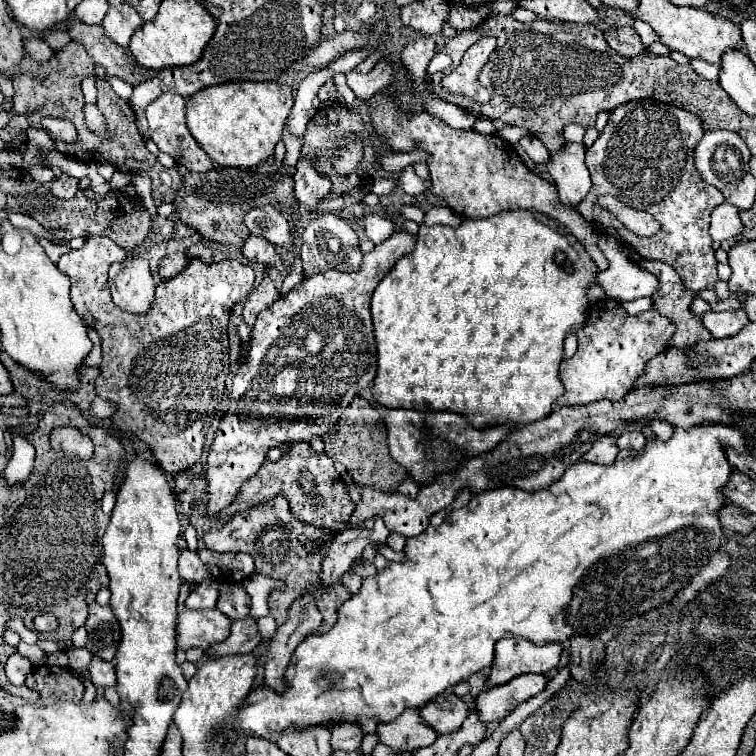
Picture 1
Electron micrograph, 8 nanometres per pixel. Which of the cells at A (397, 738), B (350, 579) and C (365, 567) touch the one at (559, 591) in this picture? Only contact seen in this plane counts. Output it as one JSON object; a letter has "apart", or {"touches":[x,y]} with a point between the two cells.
{"A":{"touches":[399,714]},"B":{"touches":[360,587]},"C":{"touches":[371,577]}}

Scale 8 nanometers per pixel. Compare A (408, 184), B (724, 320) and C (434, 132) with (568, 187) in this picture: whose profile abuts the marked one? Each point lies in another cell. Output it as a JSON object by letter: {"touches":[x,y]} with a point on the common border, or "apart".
{"A":"apart","B":"apart","C":{"touches":[560,199]}}

